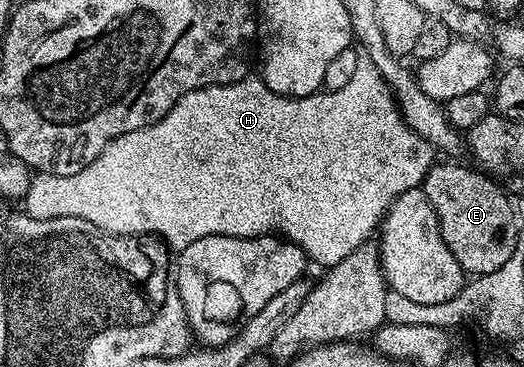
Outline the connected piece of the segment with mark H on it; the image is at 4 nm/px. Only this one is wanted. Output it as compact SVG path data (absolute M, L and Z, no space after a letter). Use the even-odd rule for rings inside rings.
M360 53L357 57L357 70L353 73L353 77L342 89L336 91L323 89L314 95L294 99L273 93L273 89L269 89L269 85L265 85L262 78L248 77L236 83L226 83L220 87L202 87L185 93L185 97L181 97L177 105L173 105L173 109L169 109L169 113L161 117L161 121L117 137L112 143L105 145L101 157L85 165L81 173L36 174L31 180L27 194L22 197L21 203L27 206L24 207L25 214L34 219L81 217L81 221L89 221L97 225L97 229L107 231L110 235L158 237L171 249L188 247L193 245L193 241L201 241L201 237L224 235L252 239L258 235L274 235L297 244L307 254L312 264L320 263L320 268L326 269L345 261L345 257L349 257L358 247L368 242L394 199L409 189L419 187L427 176L427 170L436 161L436 148L432 147L429 141L422 139L403 119L403 112L399 109L395 92L387 84L385 77L381 77L377 65L373 65L373 57Z

